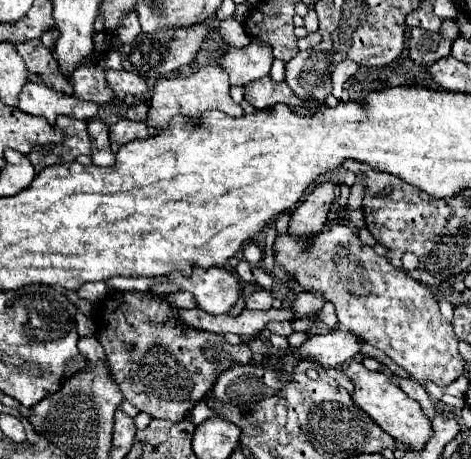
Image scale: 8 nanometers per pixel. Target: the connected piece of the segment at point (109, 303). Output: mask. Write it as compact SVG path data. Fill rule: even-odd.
M112 292L98 304L96 338L104 346L114 380L130 404L142 412L152 414L152 418L182 422L190 416L194 404L202 400L204 394L212 388L218 374L232 364L222 362L216 366L208 362L204 348L220 346L232 356L232 360L240 364L248 364L252 360L252 352L248 344L232 346L224 342L224 336L220 334L194 330L186 324L180 326L178 316L174 312L168 314L168 308L176 306L168 304L166 294Z

